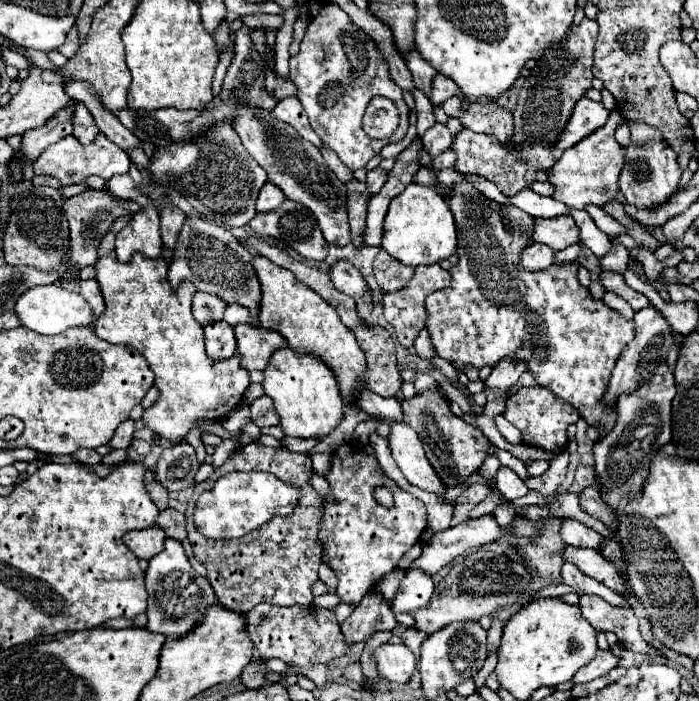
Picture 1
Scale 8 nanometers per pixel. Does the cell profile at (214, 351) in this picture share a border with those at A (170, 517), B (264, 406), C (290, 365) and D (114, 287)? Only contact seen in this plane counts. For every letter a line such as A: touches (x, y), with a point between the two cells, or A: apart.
A: apart
B: apart
C: apart
D: touches (206, 350)

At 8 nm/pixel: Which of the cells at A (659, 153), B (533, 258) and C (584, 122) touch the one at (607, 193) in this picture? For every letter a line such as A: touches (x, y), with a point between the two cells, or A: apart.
A: touches (620, 171)
B: apart
C: touches (584, 137)

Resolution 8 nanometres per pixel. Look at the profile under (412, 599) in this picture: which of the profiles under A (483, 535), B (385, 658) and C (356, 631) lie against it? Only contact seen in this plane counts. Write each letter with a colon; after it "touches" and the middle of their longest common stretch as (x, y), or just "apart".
A: touches (421, 570)
B: apart
C: touches (391, 607)

